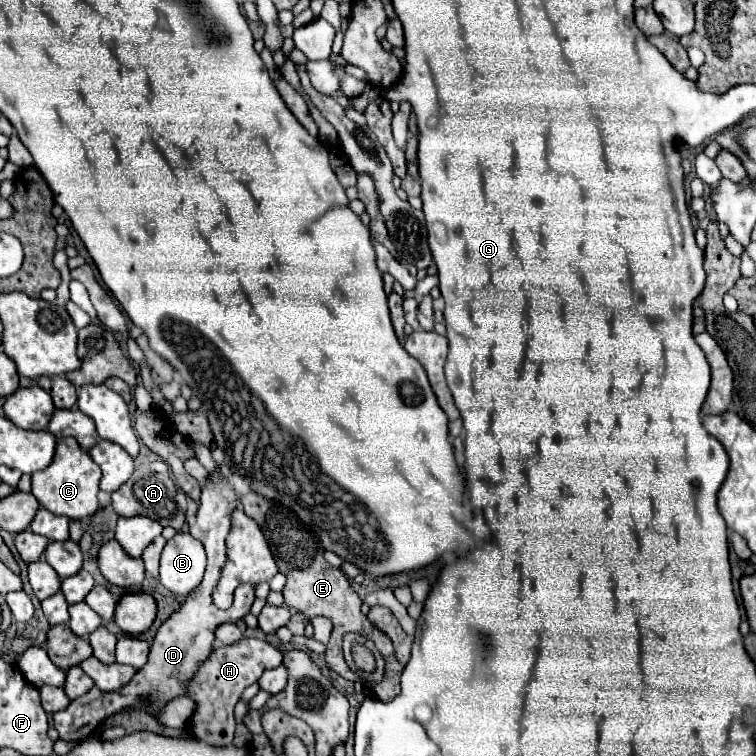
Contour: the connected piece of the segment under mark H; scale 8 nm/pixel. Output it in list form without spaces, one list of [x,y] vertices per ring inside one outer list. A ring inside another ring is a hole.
[[[244,637],[232,645],[214,645],[208,659],[198,665],[198,671],[186,683],[186,697],[194,701],[194,713],[188,719],[188,731],[192,737],[212,745],[232,745],[236,719],[234,705],[242,691],[256,683],[266,669],[274,669],[282,663],[282,653],[262,639]]]

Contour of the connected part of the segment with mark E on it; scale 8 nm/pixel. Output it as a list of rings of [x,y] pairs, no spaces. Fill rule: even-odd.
[[[246,493],[242,497],[242,507],[244,507],[244,513],[250,515],[258,525],[260,529],[264,531],[268,543],[270,543],[270,549],[274,553],[274,559],[278,563],[278,569],[286,575],[286,585],[284,585],[284,599],[286,599],[286,605],[290,609],[296,609],[298,613],[306,615],[308,619],[314,619],[318,615],[322,617],[328,617],[332,623],[334,623],[334,629],[332,629],[332,637],[330,637],[330,643],[328,643],[328,649],[324,653],[324,659],[326,659],[326,665],[336,671],[338,675],[342,675],[344,679],[350,679],[350,681],[362,681],[366,689],[370,689],[380,701],[392,701],[398,693],[400,693],[400,675],[402,675],[402,669],[404,665],[398,663],[396,655],[394,655],[394,647],[392,647],[392,641],[380,633],[368,619],[366,615],[360,613],[360,597],[354,593],[350,581],[346,579],[346,575],[340,571],[340,569],[334,569],[330,567],[326,561],[324,561],[324,549],[320,547],[320,541],[312,535],[312,531],[308,531],[296,517],[292,511],[288,511],[286,507],[282,507],[280,503],[268,503],[268,499],[260,499],[260,495],[256,493]],[[346,633],[358,633],[358,635],[364,635],[368,639],[372,639],[376,643],[376,649],[380,651],[380,655],[384,657],[386,661],[386,667],[384,667],[384,677],[380,683],[368,683],[364,679],[360,679],[356,673],[352,673],[352,669],[346,665],[344,661],[344,653],[342,653],[342,637]]]

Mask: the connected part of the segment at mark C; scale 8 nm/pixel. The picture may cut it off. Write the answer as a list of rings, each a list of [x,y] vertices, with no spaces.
[[[64,437],[58,439],[52,463],[44,471],[32,473],[32,495],[42,507],[56,515],[64,515],[68,519],[86,519],[98,511],[98,481],[100,467],[96,467],[90,455],[80,449],[76,439]]]

